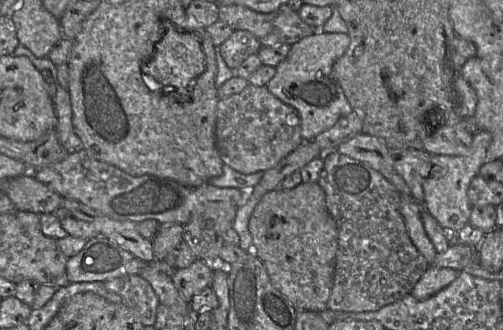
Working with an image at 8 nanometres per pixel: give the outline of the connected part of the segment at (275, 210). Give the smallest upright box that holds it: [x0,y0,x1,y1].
[249,182,338,313]

